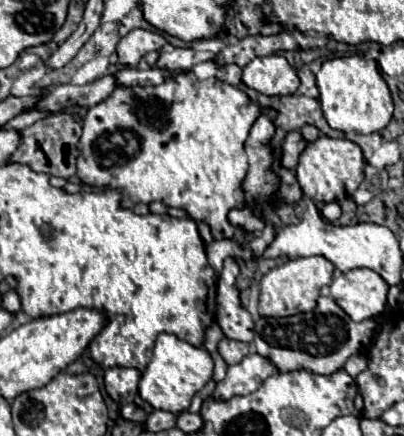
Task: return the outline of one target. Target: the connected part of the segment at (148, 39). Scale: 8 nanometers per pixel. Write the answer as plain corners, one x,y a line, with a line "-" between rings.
133,29
117,45
119,63
121,65
127,65
127,67
137,67
139,59
145,53
159,51
165,45
167,45
167,41
165,41
165,37
161,33
149,31
149,29

